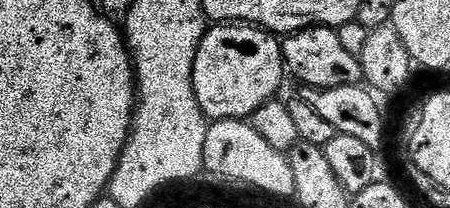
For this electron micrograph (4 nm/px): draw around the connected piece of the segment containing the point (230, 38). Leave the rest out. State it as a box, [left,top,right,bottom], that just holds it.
[193,22,285,121]

